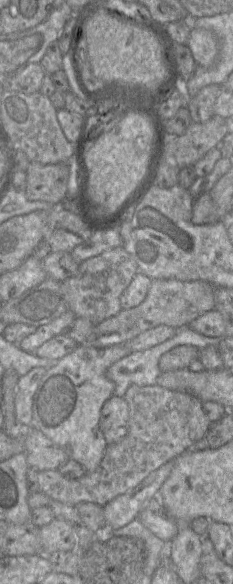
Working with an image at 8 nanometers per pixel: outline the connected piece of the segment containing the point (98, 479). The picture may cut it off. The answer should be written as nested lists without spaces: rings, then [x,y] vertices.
[[[157,384],[131,385],[123,396],[129,407],[128,433],[118,443],[107,445],[98,468],[78,479],[68,479],[57,469],[41,471],[41,492],[50,499],[70,506],[91,502],[106,505],[140,484],[151,472],[191,449],[203,439],[211,421],[200,399],[186,392],[172,391]]]

